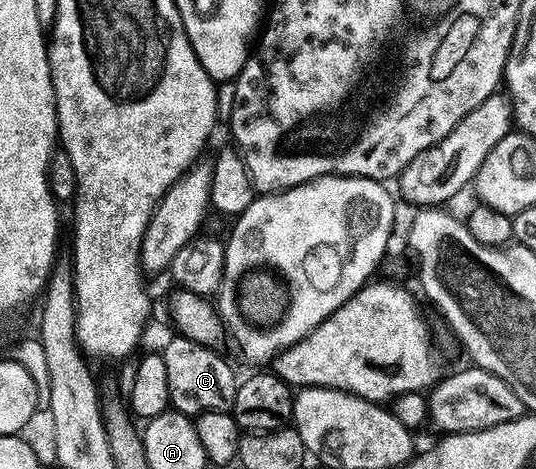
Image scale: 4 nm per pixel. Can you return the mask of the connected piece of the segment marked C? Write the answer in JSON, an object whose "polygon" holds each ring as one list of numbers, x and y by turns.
{"polygon":[[173,334,166,342,165,349,160,349,163,366,167,366,167,388,172,411,196,418,205,412,232,409,239,376,233,373,232,366,217,351,216,347,200,344,180,334]]}

